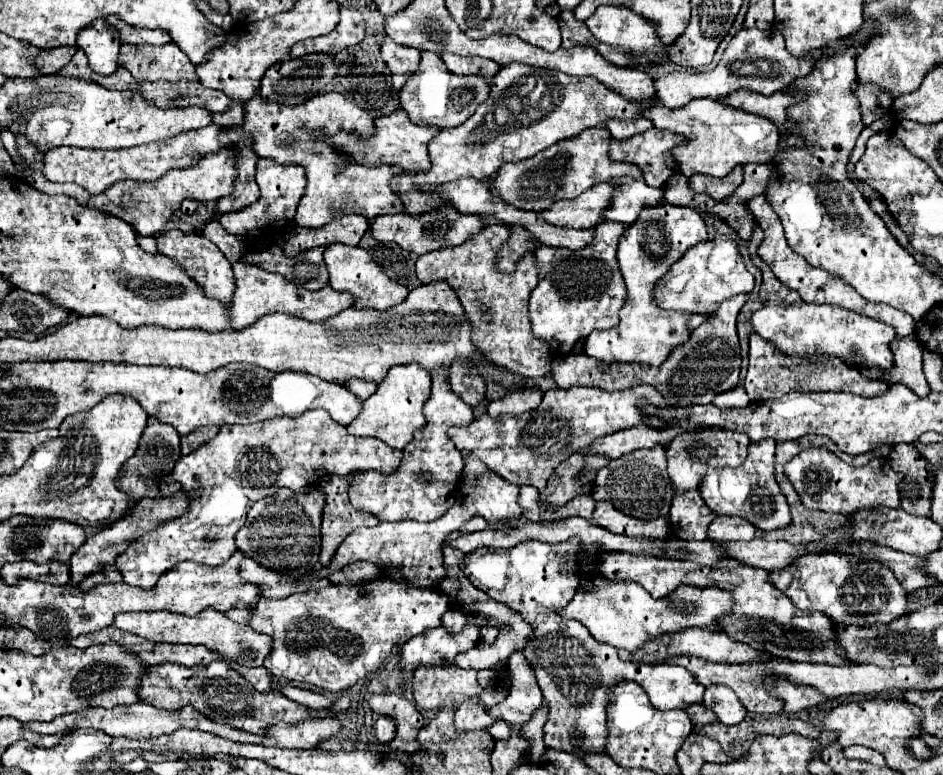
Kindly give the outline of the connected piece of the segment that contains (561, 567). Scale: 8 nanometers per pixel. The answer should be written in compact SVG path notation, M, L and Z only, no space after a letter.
M566 540L562 544L524 542L510 550L478 548L460 562L460 568L474 586L486 592L492 600L504 602L532 626L524 656L536 672L540 690L550 710L544 724L546 748L572 752L570 742L578 736L580 748L592 754L606 752L606 702L616 680L626 678L640 684L658 710L700 704L704 686L680 666L624 662L618 658L618 650L614 646L596 642L580 622L558 616L556 610L564 608L578 590L580 576L578 568L574 568L574 556L578 550L578 540Z

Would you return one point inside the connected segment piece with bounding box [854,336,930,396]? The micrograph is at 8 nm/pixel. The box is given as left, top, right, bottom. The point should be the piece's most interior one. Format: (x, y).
(907, 369)

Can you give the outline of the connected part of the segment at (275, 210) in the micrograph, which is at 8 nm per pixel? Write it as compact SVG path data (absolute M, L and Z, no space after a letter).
M258 160L256 164L256 182L260 186L260 200L248 208L232 214L214 216L212 220L220 222L234 236L264 236L282 230L288 222L294 220L300 198L306 188L306 172L302 166L294 164L276 164L274 160Z

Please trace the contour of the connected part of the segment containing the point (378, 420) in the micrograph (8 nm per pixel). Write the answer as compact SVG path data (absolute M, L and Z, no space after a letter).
M400 364L400 366L394 366L386 374L386 380L382 380L382 388L378 388L364 402L362 412L348 424L348 432L354 434L354 436L372 436L372 438L378 438L378 440L386 442L388 446L402 450L412 440L414 430L418 430L418 428L422 428L426 424L422 408L424 408L428 398L430 398L430 374L424 368L418 368L418 364Z

